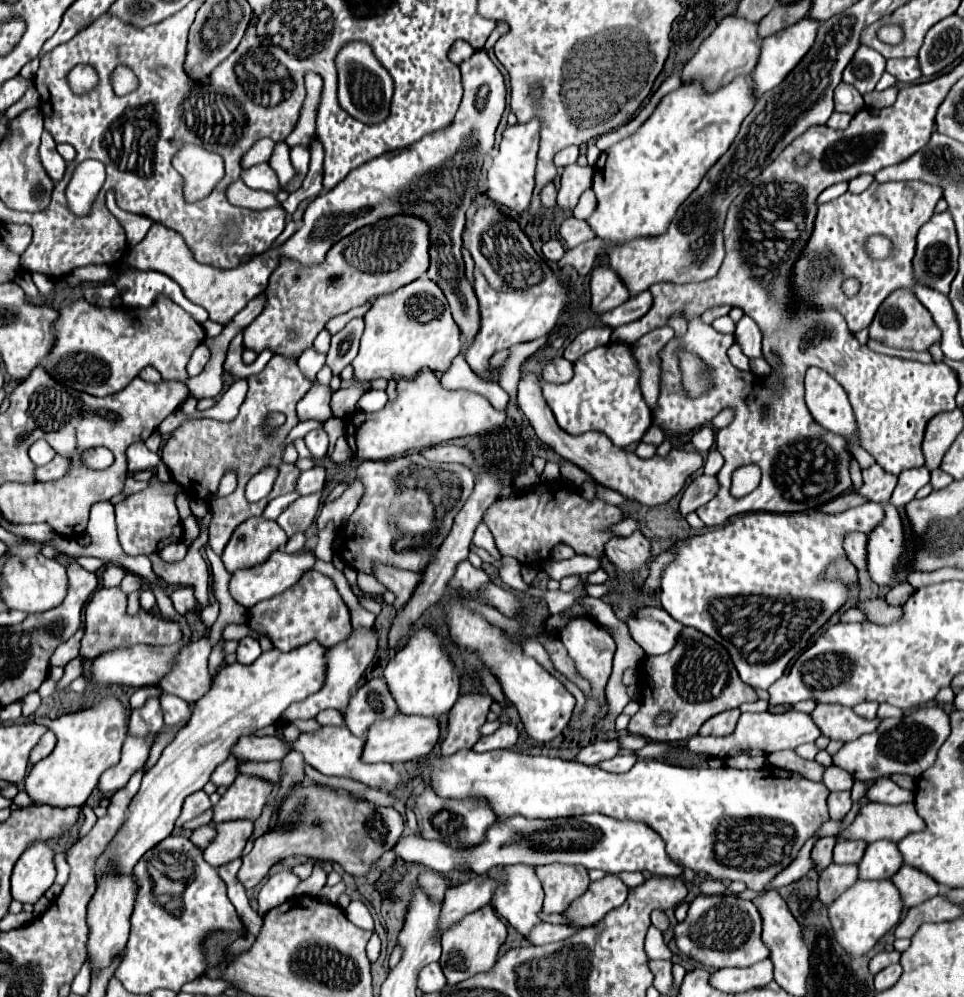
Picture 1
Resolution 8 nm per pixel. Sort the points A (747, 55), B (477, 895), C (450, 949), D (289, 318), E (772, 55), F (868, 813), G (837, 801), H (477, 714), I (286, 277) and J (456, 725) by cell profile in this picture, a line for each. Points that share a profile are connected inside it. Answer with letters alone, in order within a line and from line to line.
A
B
C
D I
E
F
G
H J

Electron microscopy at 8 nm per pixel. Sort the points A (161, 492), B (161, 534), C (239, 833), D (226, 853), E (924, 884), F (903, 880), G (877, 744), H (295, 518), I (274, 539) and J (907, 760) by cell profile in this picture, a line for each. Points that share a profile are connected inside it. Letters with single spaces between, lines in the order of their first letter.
A B
C D
E F
G J
H
I

